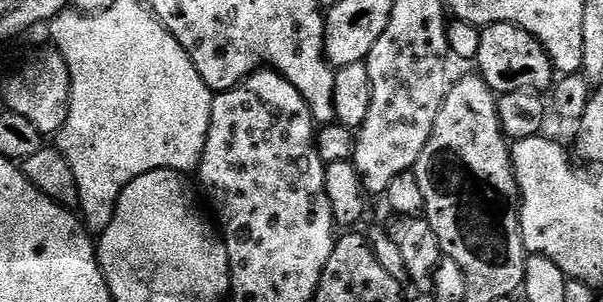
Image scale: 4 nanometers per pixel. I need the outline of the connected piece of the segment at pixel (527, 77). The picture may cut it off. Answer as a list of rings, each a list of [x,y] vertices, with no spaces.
[[[490,24],[480,29],[479,50],[475,59],[476,71],[494,93],[544,93],[554,83],[555,69],[543,46],[527,30],[513,24]]]

